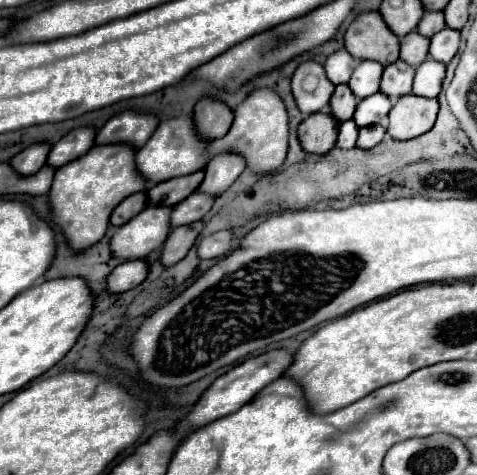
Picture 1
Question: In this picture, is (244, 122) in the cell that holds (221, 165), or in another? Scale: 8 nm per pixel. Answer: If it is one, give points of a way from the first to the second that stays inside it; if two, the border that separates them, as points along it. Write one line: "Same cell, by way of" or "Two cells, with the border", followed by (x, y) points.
Two cells, with the border (212, 158), (216, 156), (216, 154), (219, 154), (220, 152), (234, 151), (236, 152), (236, 154), (241, 154), (242, 156), (244, 156), (247, 168)

